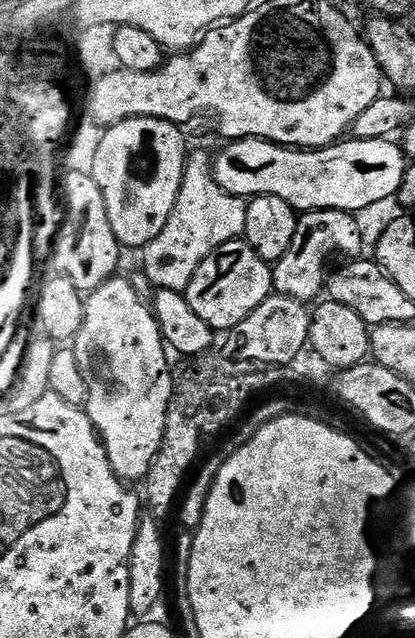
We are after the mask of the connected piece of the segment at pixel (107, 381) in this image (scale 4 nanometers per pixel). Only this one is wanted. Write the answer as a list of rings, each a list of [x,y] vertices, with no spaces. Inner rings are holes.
[[[117,276],[106,280],[106,284],[102,284],[85,297],[82,328],[78,328],[70,348],[78,356],[82,380],[86,380],[88,418],[104,442],[106,456],[114,468],[116,477],[128,484],[136,481],[139,483],[148,477],[151,466],[160,455],[174,377],[173,371],[168,371],[170,354],[152,315],[151,305],[133,288],[127,277]]]

